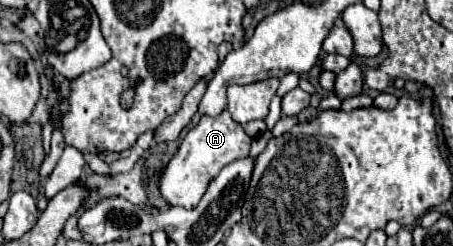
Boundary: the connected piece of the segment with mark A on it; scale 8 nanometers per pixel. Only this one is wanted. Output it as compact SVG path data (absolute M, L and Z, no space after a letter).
M224 110L216 118L202 116L200 122L188 130L180 148L176 150L176 154L170 158L170 162L158 176L158 188L160 188L162 198L170 206L182 206L186 210L196 208L208 184L212 182L212 178L216 178L216 174L226 164L246 158L250 152L250 144L252 144L252 138L244 132L244 128L238 122L232 120L228 110Z

